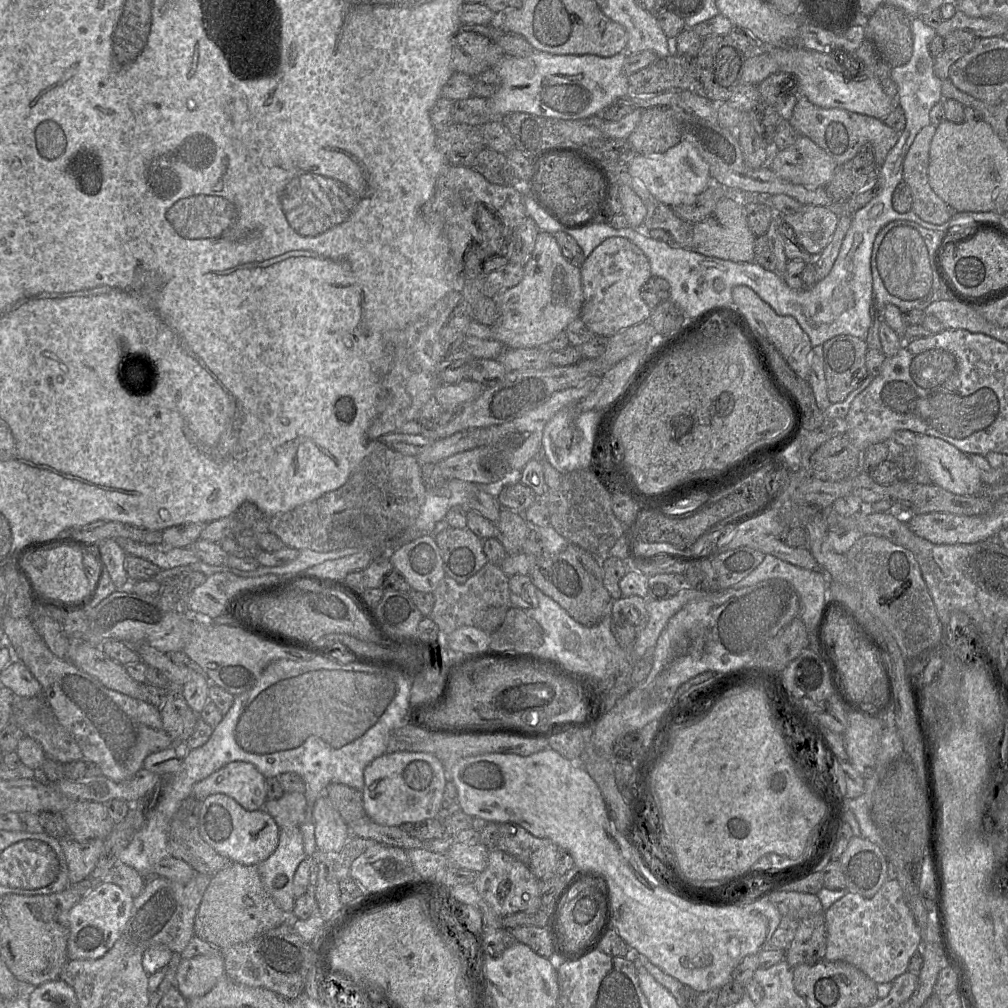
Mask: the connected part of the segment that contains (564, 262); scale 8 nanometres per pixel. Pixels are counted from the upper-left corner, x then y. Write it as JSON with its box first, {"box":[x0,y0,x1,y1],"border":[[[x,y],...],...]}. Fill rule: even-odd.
{"box":[489,231,584,349],"border":[[[539,231],[521,281],[498,293],[493,299],[501,316],[493,326],[489,326],[492,339],[509,349],[548,347],[551,340],[580,316],[584,301],[580,267],[563,256],[552,234]]]}

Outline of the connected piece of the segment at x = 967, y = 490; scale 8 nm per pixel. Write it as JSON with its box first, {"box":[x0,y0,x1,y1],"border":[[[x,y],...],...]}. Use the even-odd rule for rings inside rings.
{"box":[912,434,985,495],"border":[[[924,434],[917,435],[916,442],[912,447],[913,454],[917,461],[927,469],[935,485],[960,495],[976,495],[982,491],[985,484],[969,455],[943,439]]]}

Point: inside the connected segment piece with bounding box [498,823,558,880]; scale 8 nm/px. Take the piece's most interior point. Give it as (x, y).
(539, 854)

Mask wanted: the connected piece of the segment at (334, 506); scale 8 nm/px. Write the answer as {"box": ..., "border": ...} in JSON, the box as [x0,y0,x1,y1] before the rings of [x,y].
{"box":[269,439,426,554],"border":[[[378,439],[369,440],[366,456],[344,485],[312,502],[271,517],[269,531],[280,538],[286,547],[299,551],[310,549],[317,552],[329,552],[356,548],[359,551],[379,551],[381,554],[389,554],[397,547],[397,537],[412,526],[418,517],[425,496],[426,485],[415,456],[395,451]]]}

